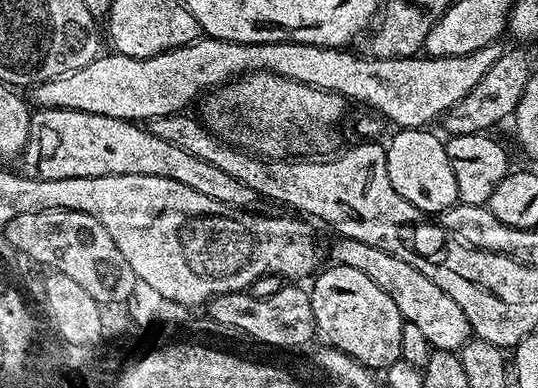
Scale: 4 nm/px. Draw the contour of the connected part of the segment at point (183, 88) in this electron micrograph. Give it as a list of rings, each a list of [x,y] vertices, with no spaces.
[[[201,37],[189,45],[171,49],[146,59],[134,59],[112,51],[107,55],[95,57],[86,67],[78,67],[78,71],[66,71],[66,75],[54,75],[54,79],[39,81],[31,86],[30,101],[33,106],[41,109],[73,109],[74,111],[90,111],[94,115],[110,115],[123,121],[147,123],[156,117],[165,117],[175,113],[184,113],[192,100],[217,85],[232,80],[233,77],[245,73],[266,70],[280,74],[310,86],[330,90],[342,94],[347,100],[364,103],[382,116],[396,124],[400,129],[416,129],[427,126],[428,122],[436,120],[448,112],[448,109],[462,100],[469,91],[478,85],[486,71],[502,57],[506,47],[503,42],[479,48],[462,56],[430,57],[417,55],[415,57],[395,57],[382,59],[371,55],[356,55],[348,49],[322,48],[320,45],[298,44],[296,42],[280,42],[278,44],[238,44],[233,41],[214,40]]]

